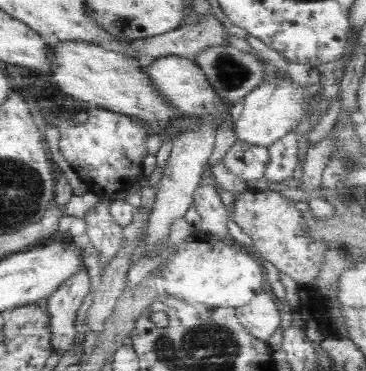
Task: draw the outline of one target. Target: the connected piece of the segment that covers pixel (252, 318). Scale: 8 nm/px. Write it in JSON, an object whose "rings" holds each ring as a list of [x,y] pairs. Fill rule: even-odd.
{"rings":[[[259,291],[242,307],[236,309],[239,321],[257,339],[268,341],[281,321],[280,305],[271,291]]]}

